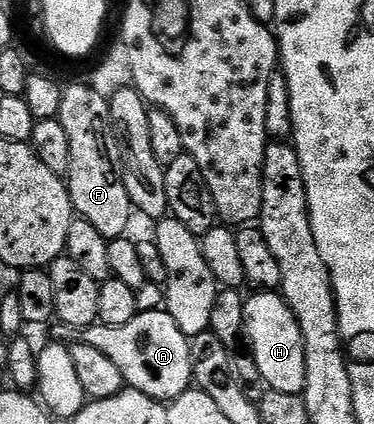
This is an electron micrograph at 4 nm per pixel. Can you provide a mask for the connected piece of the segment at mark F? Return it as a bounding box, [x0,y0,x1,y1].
[59,82,135,240]

